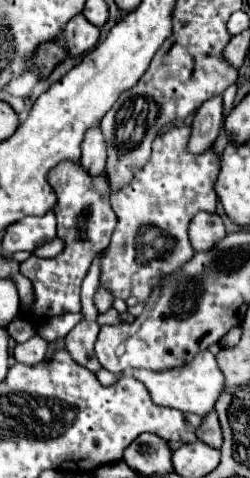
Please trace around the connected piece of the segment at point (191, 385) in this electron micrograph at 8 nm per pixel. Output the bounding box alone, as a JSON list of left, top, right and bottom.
[134,352,224,416]

